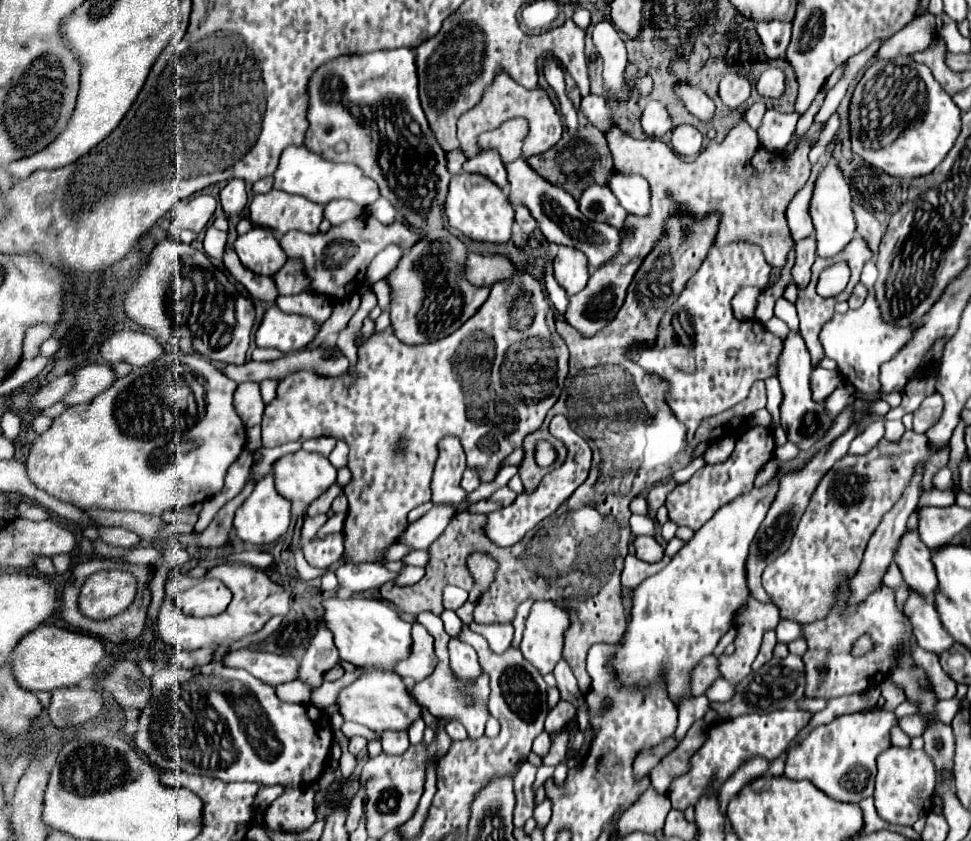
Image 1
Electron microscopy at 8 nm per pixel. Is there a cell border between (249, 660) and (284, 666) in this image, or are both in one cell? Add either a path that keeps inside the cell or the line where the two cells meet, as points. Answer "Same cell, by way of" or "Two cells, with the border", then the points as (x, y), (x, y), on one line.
Same cell, by way of (263, 656)

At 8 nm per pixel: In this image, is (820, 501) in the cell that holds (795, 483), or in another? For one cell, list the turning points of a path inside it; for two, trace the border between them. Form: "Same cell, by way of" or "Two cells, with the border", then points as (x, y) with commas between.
Two cells, with the border (771, 564), (790, 547), (796, 526), (805, 514), (811, 495), (815, 492), (816, 486), (821, 482), (825, 473), (837, 461), (840, 461), (848, 454)

